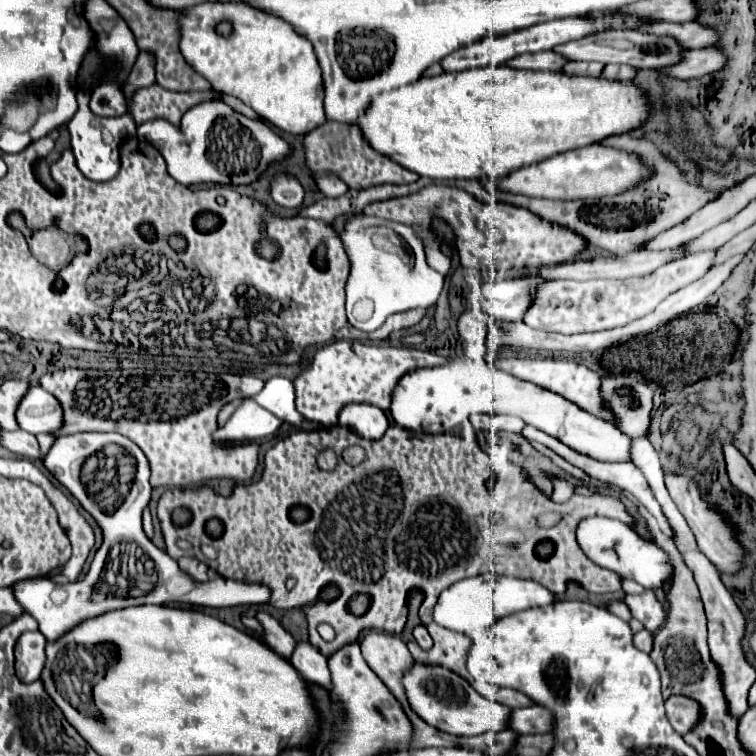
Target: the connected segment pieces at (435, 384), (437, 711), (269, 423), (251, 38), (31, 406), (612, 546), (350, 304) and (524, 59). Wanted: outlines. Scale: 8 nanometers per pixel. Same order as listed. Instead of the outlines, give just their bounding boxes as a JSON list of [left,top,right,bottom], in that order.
[[390,362,632,462],[404,664,512,736],[212,398,282,442],[180,2,326,136],[16,386,64,434],[576,516,674,590],[342,216,444,332],[508,50,568,70]]

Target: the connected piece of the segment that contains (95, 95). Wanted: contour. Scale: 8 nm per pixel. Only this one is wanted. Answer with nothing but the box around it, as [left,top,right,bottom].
[90,84,126,116]

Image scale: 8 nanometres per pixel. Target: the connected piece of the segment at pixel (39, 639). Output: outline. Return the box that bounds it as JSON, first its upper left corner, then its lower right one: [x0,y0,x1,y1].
[16,632,46,682]

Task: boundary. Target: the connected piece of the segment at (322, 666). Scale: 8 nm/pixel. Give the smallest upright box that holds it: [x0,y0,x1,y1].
[290,642,332,693]

